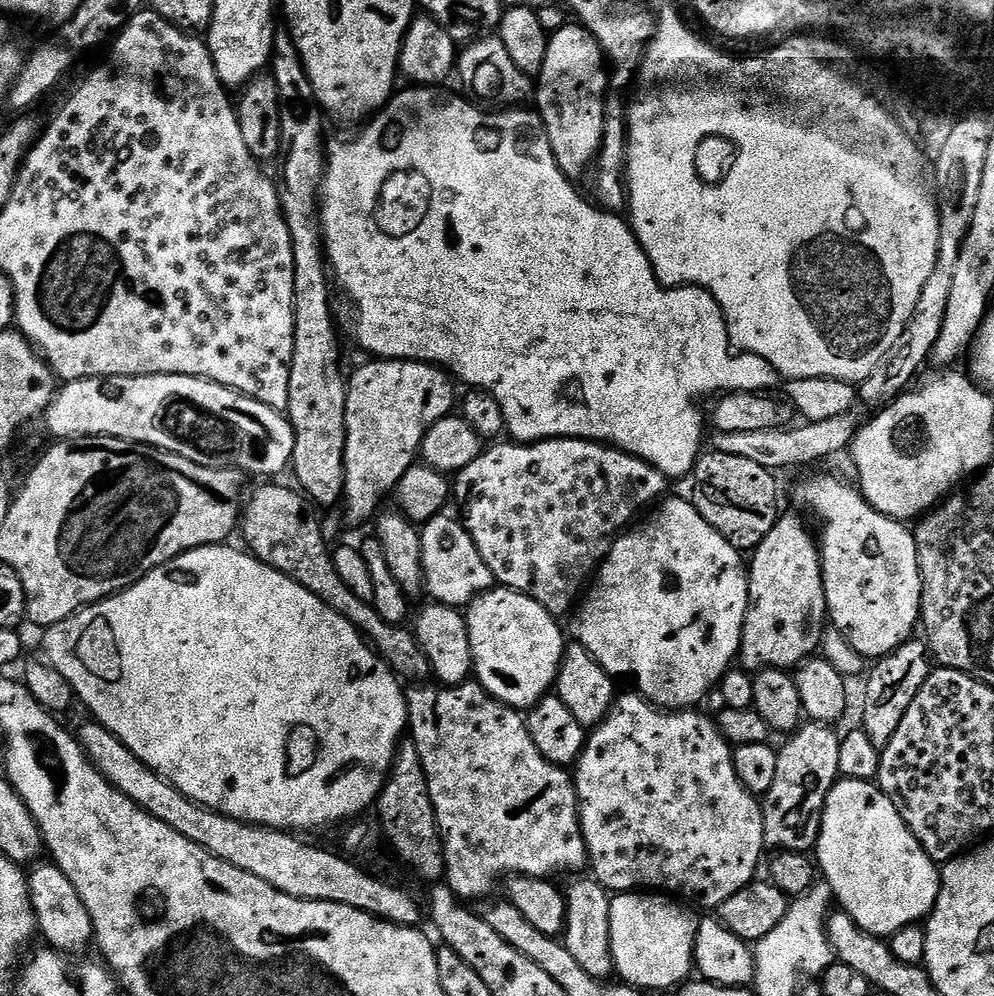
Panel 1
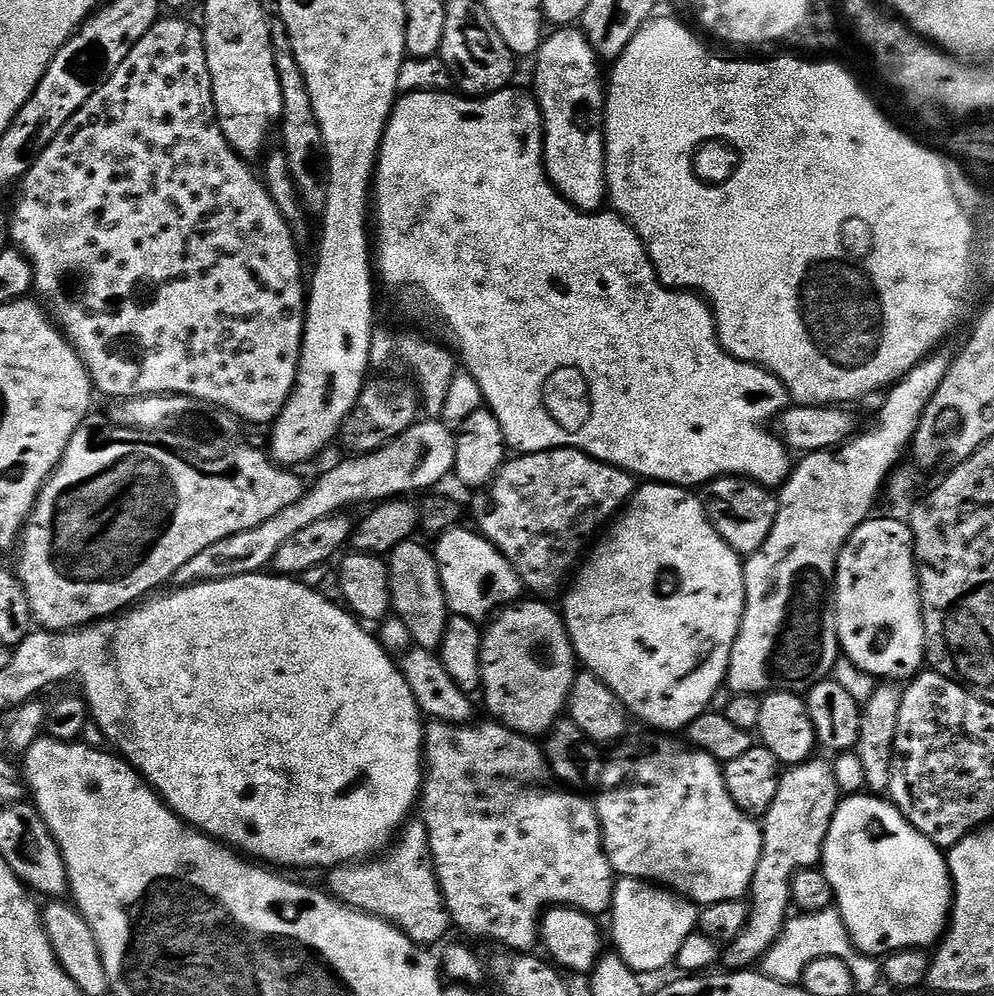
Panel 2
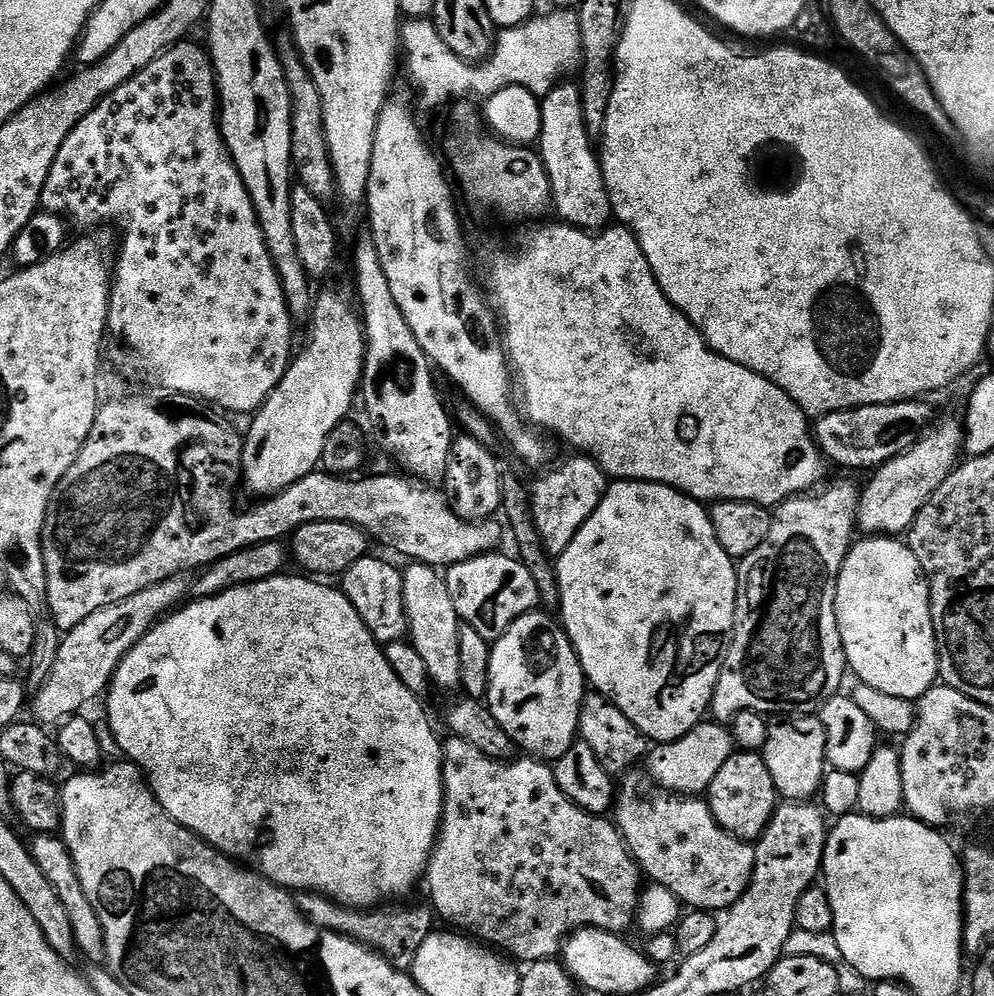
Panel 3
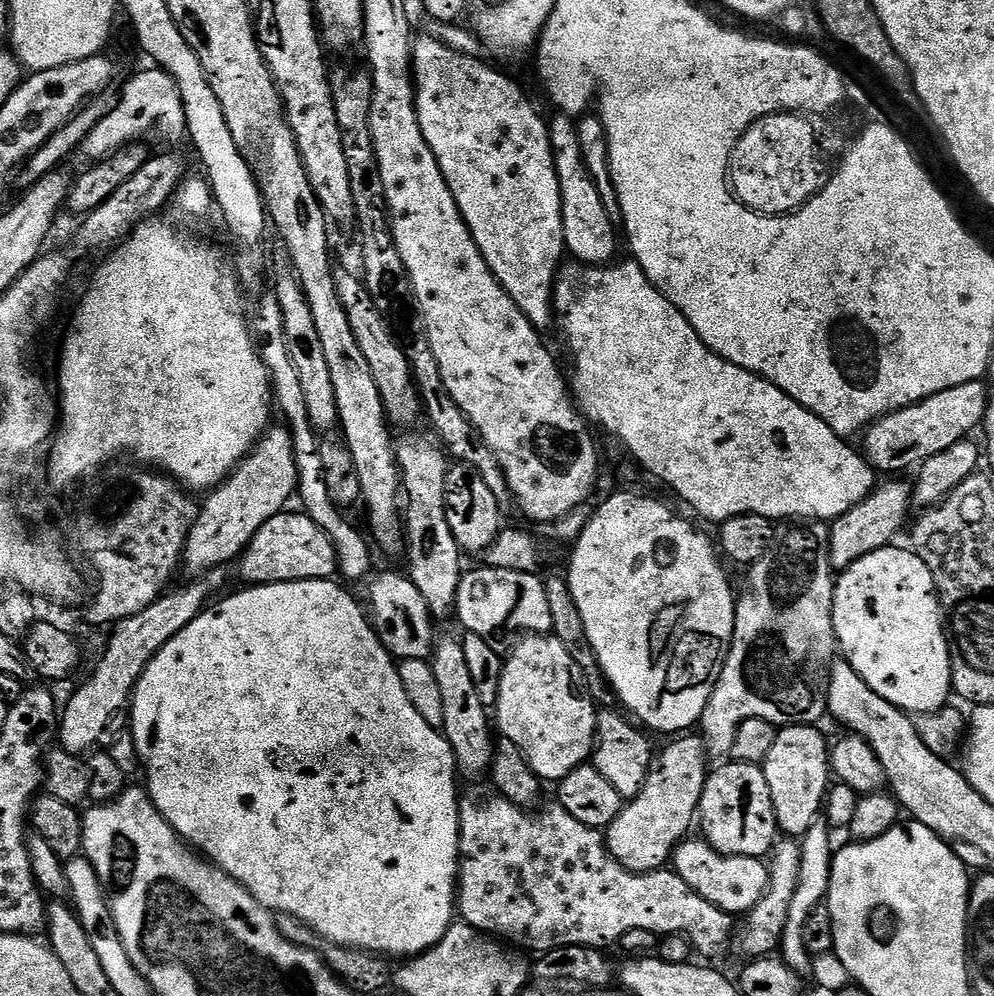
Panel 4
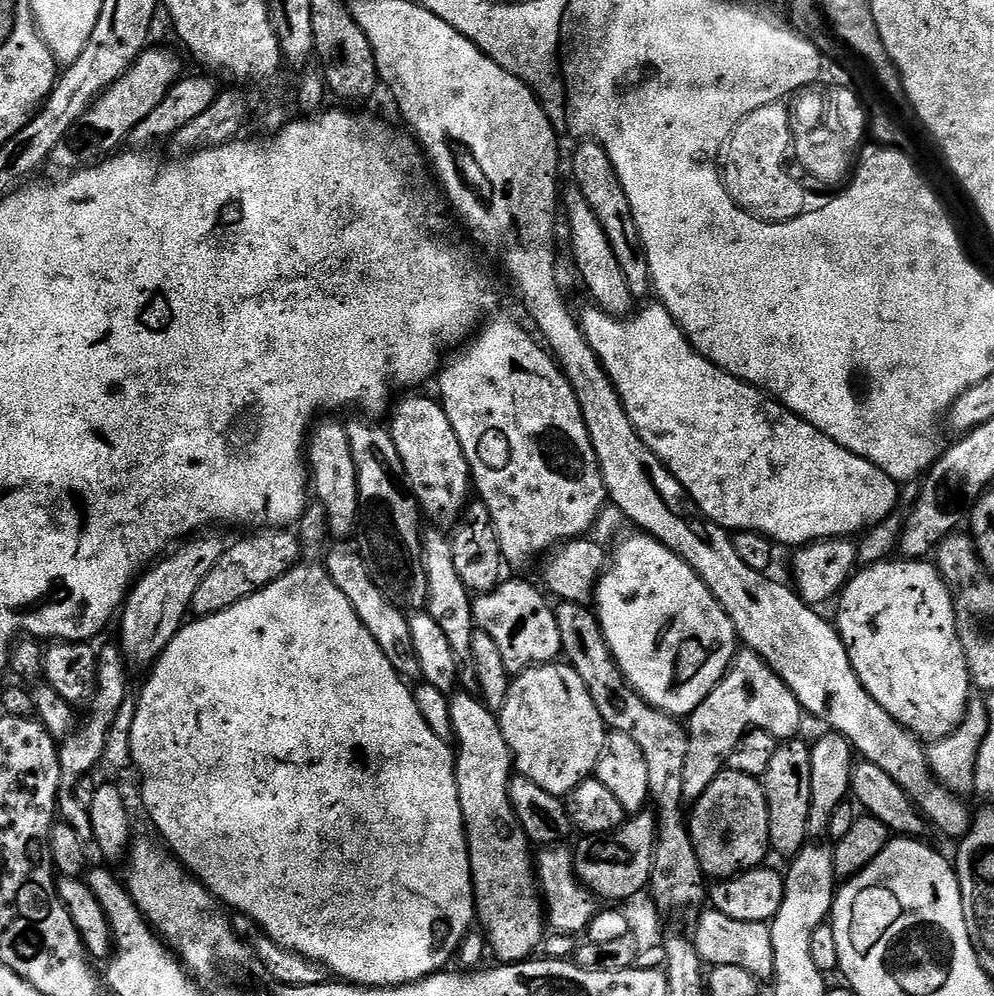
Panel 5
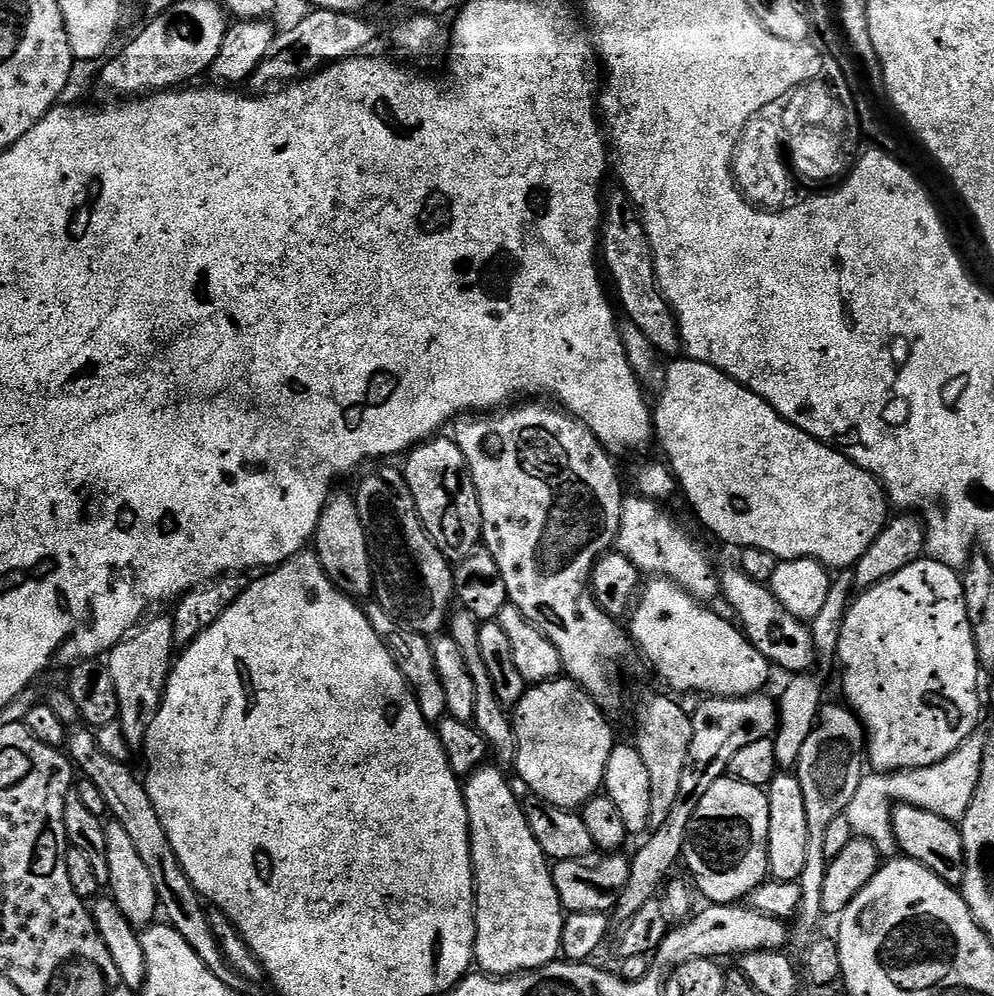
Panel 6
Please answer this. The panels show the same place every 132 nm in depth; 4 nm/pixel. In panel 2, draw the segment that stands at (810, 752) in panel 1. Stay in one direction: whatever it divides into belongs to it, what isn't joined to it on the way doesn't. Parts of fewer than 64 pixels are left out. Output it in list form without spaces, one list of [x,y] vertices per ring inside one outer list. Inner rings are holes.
[[[810,759],[805,764],[789,767],[781,775],[778,794],[774,794],[770,810],[762,817],[764,845],[752,883],[748,921],[741,936],[723,949],[722,964],[724,960],[725,969],[751,969],[759,965],[770,946],[776,944],[784,922],[790,916],[790,882],[796,872],[815,868],[821,863],[830,822],[841,799],[840,787],[834,782],[832,765],[827,759]]]

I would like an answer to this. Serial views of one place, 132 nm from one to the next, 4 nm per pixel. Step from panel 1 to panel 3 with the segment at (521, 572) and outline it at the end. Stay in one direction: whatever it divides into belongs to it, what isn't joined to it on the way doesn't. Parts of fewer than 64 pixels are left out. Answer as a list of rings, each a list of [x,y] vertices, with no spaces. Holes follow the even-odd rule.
[[[576,454],[565,464],[557,463],[530,484],[530,511],[538,538],[549,557],[555,558],[574,540],[574,534],[582,530],[586,518],[598,510],[598,502],[606,494],[609,477],[595,460]],[[557,467],[557,468],[556,468]],[[545,475],[545,476],[544,476]]]

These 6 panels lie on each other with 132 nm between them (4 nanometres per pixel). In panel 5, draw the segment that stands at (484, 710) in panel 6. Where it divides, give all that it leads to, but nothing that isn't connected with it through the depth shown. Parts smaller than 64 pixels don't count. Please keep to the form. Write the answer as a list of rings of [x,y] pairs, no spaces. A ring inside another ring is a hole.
[[[428,526],[423,529],[420,541],[424,551],[424,565],[426,566],[426,580],[428,582],[428,607],[426,611],[434,622],[446,633],[446,638],[454,650],[454,658],[458,662],[460,675],[466,681],[475,681],[474,668],[474,634],[478,631],[472,602],[473,593],[462,582],[458,569],[454,567],[454,550],[449,533],[443,528]]]

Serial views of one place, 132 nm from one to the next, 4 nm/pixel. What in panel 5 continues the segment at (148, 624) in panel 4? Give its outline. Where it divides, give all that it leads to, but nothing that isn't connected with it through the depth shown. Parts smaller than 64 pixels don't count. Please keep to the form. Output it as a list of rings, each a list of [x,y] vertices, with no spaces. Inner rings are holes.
[[[115,643],[108,644],[99,649],[98,678],[96,679],[96,692],[87,705],[88,717],[83,717],[82,723],[71,736],[63,737],[59,745],[60,750],[60,799],[58,801],[59,819],[66,825],[73,827],[78,838],[85,842],[94,841],[94,826],[90,824],[90,814],[87,804],[78,802],[76,797],[76,783],[86,775],[95,773],[95,768],[101,766],[106,750],[107,735],[114,724],[115,715],[122,707],[124,699],[130,696],[128,690],[129,665],[126,657]]]

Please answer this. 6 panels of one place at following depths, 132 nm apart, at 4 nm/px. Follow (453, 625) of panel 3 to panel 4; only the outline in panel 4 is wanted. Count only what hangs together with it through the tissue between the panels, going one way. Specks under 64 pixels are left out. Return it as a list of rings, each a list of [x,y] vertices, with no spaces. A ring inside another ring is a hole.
[[[452,636],[445,640],[437,639],[432,649],[430,663],[434,670],[434,678],[442,693],[442,710],[444,726],[442,735],[448,741],[459,771],[468,776],[480,776],[492,767],[494,755],[493,729],[490,727],[490,712],[478,698],[478,690],[470,678],[470,669],[466,666],[466,654],[463,643]]]

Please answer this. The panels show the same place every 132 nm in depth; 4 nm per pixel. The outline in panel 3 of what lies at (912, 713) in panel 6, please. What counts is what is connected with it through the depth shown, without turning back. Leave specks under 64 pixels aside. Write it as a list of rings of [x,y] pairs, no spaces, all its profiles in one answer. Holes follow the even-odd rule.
[[[874,536],[871,538],[860,538],[849,548],[847,556],[844,557],[844,565],[840,568],[840,577],[836,587],[836,617],[838,618],[838,630],[844,647],[844,658],[847,667],[857,677],[859,683],[870,686],[874,690],[882,690],[882,694],[894,694],[894,698],[906,698],[913,702],[919,700],[926,690],[930,690],[940,675],[940,651],[936,645],[936,631],[932,621],[932,595],[928,593],[928,582],[923,572],[920,571],[918,558],[909,550],[903,539],[890,536]]]

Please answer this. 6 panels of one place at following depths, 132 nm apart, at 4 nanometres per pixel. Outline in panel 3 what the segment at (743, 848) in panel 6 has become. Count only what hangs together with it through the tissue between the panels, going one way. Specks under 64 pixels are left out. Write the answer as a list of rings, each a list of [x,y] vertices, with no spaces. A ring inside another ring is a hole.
[[[733,751],[726,766],[714,774],[714,782],[710,782],[706,793],[706,803],[722,830],[739,840],[759,840],[768,829],[778,807],[774,778],[770,778],[770,770],[766,770],[763,755],[758,752]]]

